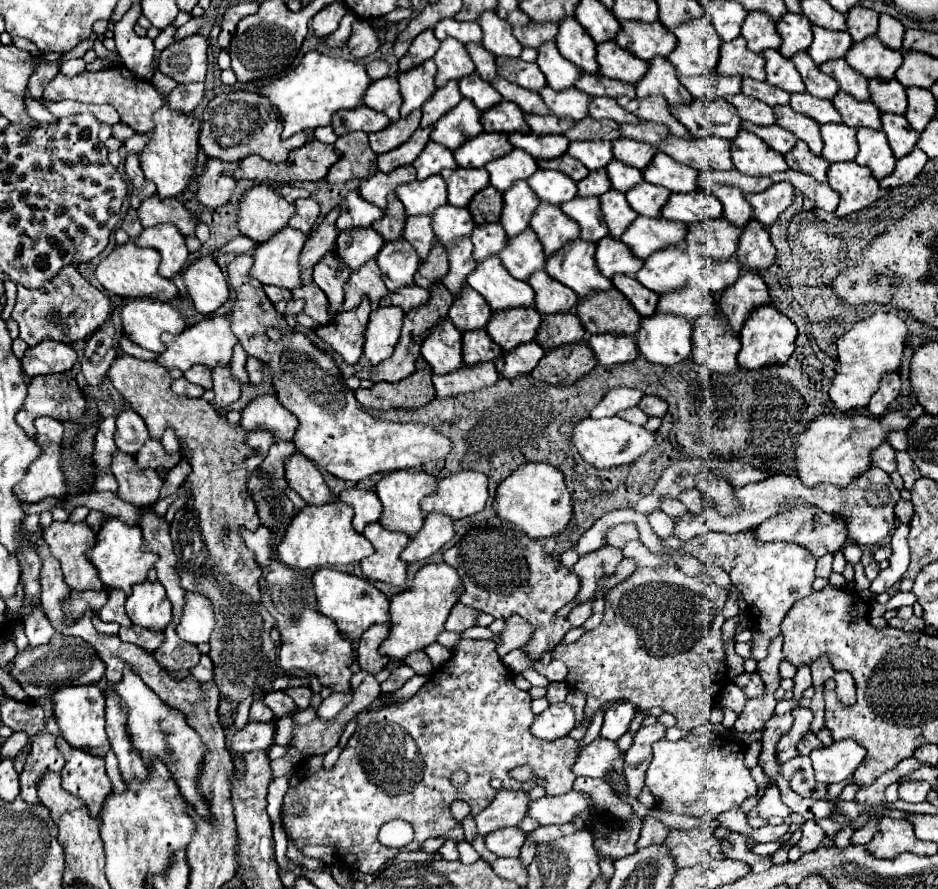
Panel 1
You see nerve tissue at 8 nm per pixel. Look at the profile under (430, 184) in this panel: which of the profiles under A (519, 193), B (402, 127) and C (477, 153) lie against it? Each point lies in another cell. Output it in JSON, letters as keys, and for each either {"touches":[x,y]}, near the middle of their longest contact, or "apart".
{"A":"apart","B":"apart","C":"apart"}

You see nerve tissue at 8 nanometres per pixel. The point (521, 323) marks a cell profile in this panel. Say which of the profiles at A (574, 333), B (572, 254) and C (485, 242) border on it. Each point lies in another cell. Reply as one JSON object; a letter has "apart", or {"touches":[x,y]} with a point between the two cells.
{"A":{"touches":[537,328]},"B":"apart","C":"apart"}

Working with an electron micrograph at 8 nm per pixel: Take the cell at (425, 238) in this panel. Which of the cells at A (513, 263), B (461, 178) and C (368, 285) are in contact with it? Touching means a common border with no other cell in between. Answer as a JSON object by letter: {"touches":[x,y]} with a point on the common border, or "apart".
{"A":"apart","B":"apart","C":"apart"}

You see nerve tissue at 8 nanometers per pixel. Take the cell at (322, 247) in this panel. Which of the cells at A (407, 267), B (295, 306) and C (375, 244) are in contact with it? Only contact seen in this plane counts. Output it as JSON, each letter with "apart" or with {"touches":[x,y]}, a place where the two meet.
{"A":"apart","B":"apart","C":{"touches":[335,240]}}

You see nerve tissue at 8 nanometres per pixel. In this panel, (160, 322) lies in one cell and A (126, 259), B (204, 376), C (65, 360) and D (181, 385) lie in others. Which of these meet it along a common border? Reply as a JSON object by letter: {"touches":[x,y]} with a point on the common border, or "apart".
{"A":{"touches":[149,298]},"B":"apart","C":"apart","D":"apart"}

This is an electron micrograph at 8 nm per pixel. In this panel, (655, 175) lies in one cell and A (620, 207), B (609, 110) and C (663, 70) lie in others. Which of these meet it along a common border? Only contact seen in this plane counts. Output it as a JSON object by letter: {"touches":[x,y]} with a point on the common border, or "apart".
{"A":"apart","B":"apart","C":"apart"}

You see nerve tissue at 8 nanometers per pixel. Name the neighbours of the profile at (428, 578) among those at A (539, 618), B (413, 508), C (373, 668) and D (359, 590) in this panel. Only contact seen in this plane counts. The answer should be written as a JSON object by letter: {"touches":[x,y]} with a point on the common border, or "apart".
{"A":{"touches":[459,577]},"B":"apart","C":{"touches":[381,643]},"D":{"touches":[388,611]}}

